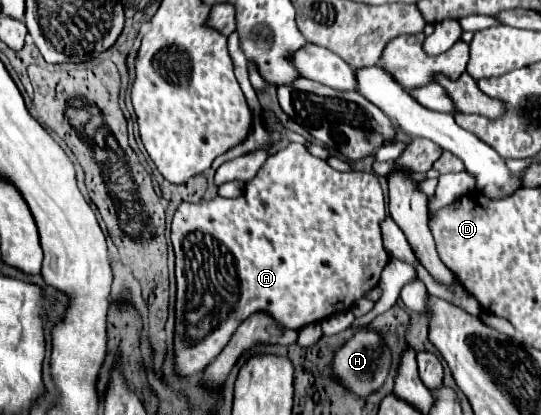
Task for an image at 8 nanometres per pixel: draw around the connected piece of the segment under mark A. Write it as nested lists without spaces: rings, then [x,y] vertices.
[[[290,143],[284,149],[272,153],[266,159],[266,163],[262,165],[262,169],[258,171],[258,175],[246,183],[246,191],[238,199],[224,199],[224,197],[216,195],[212,201],[198,203],[198,205],[182,203],[176,209],[174,219],[172,219],[172,245],[174,245],[174,253],[176,253],[176,323],[174,323],[174,343],[172,343],[174,373],[178,377],[186,379],[186,377],[194,377],[200,371],[204,371],[216,359],[216,355],[226,347],[226,343],[230,341],[230,337],[234,335],[238,325],[252,313],[262,311],[286,329],[300,329],[308,323],[318,323],[326,317],[352,309],[354,303],[364,295],[364,291],[378,285],[382,269],[386,267],[386,263],[390,259],[382,245],[382,233],[380,233],[380,221],[384,217],[386,217],[384,195],[382,195],[382,187],[374,173],[336,171],[336,169],[328,167],[328,163],[324,159],[310,155],[306,151],[306,147],[300,143]]]

